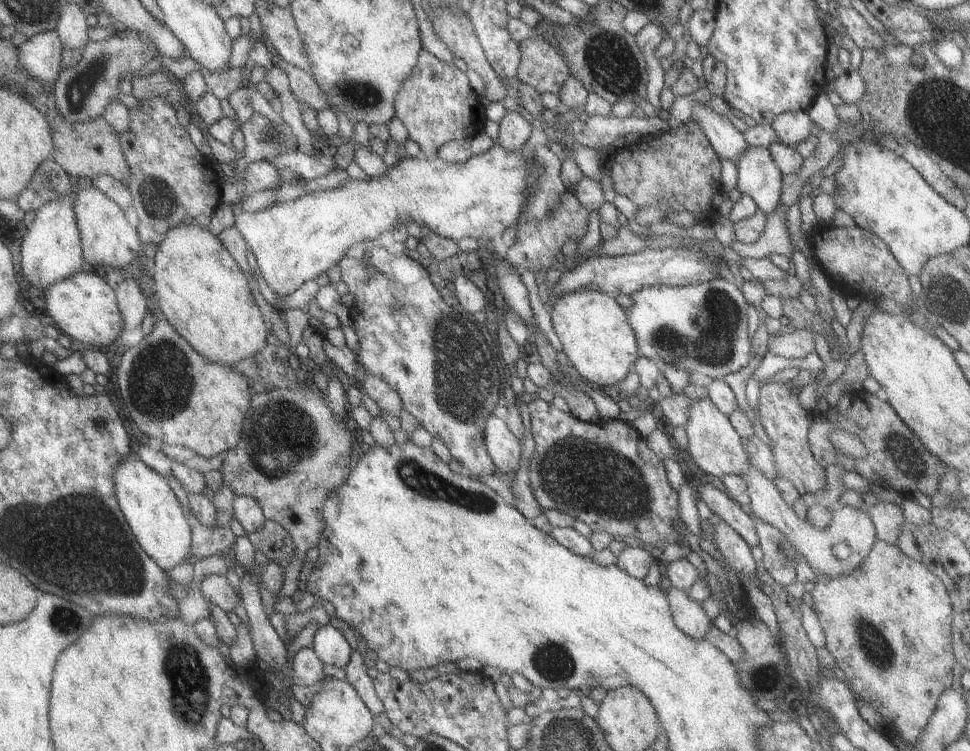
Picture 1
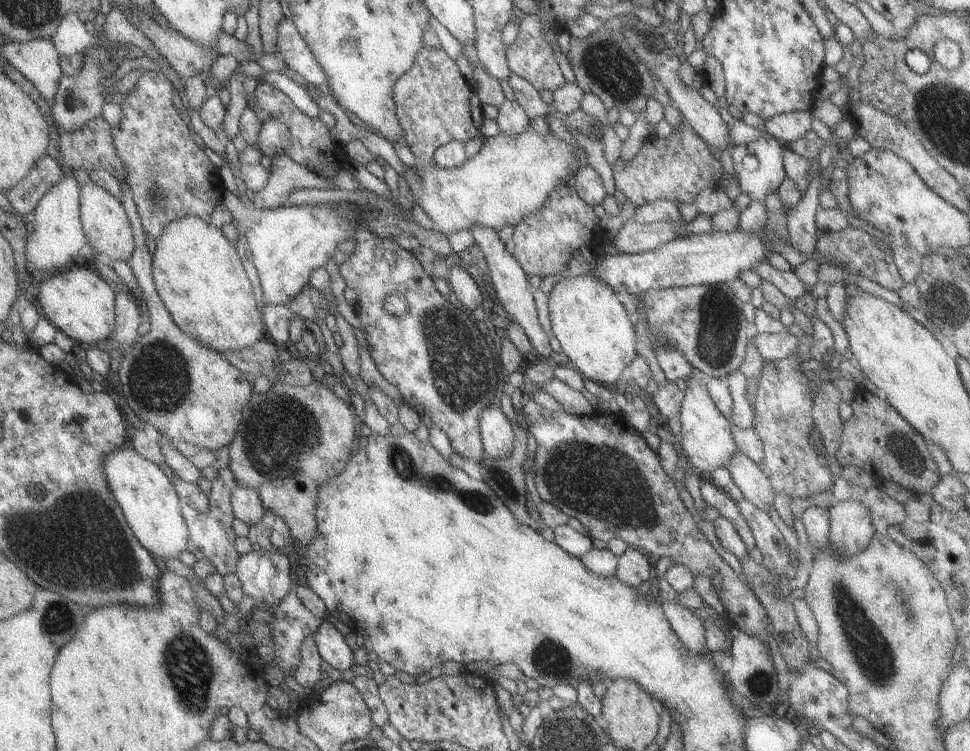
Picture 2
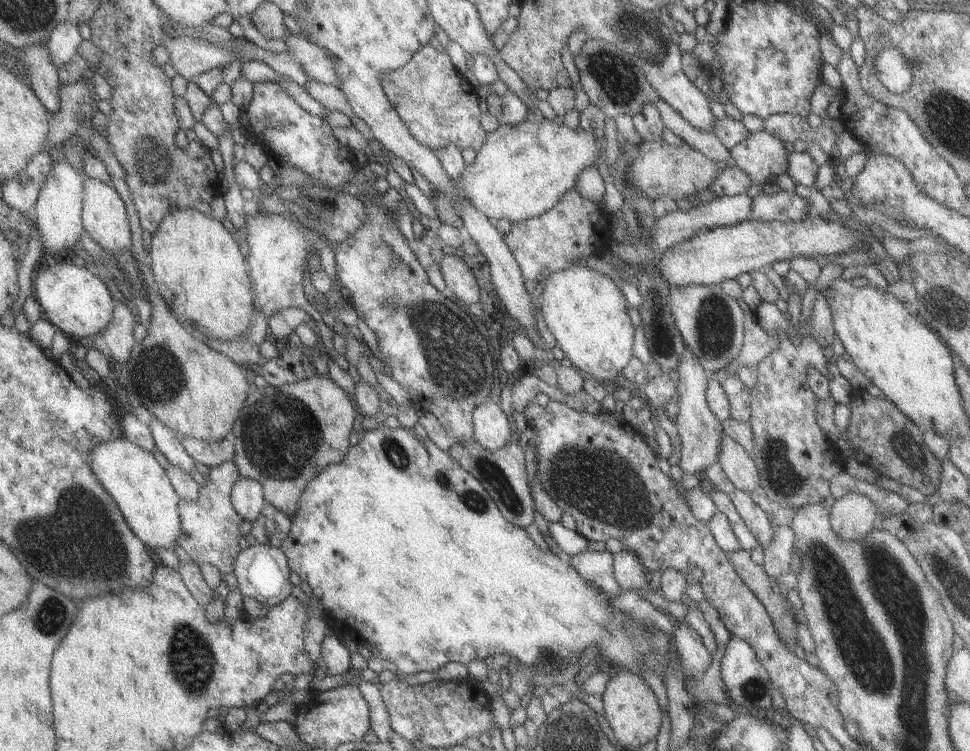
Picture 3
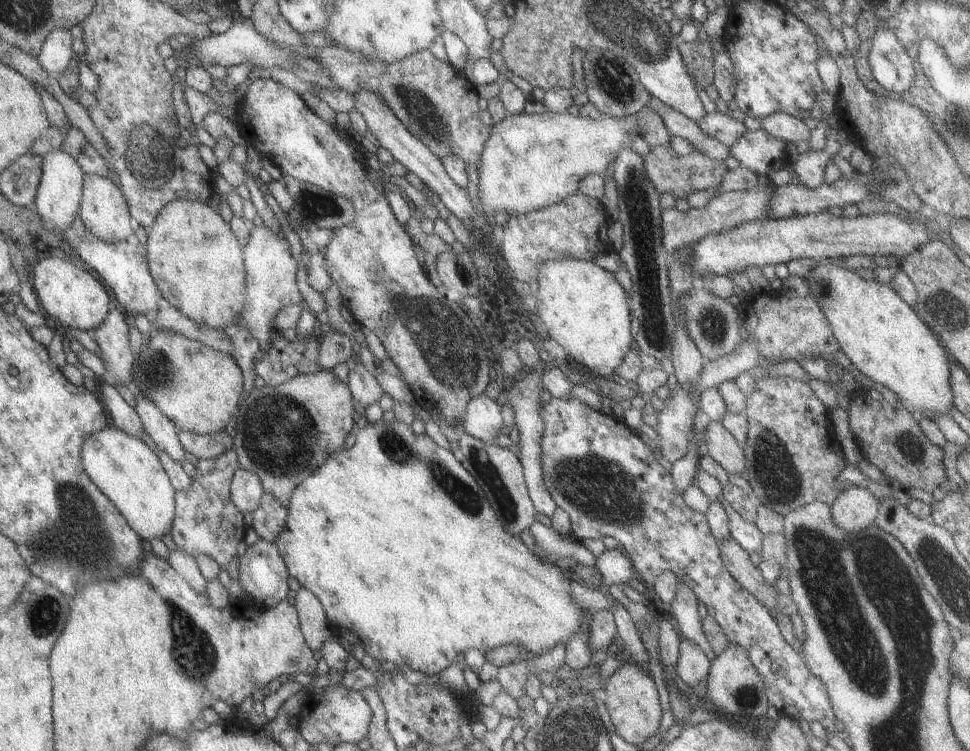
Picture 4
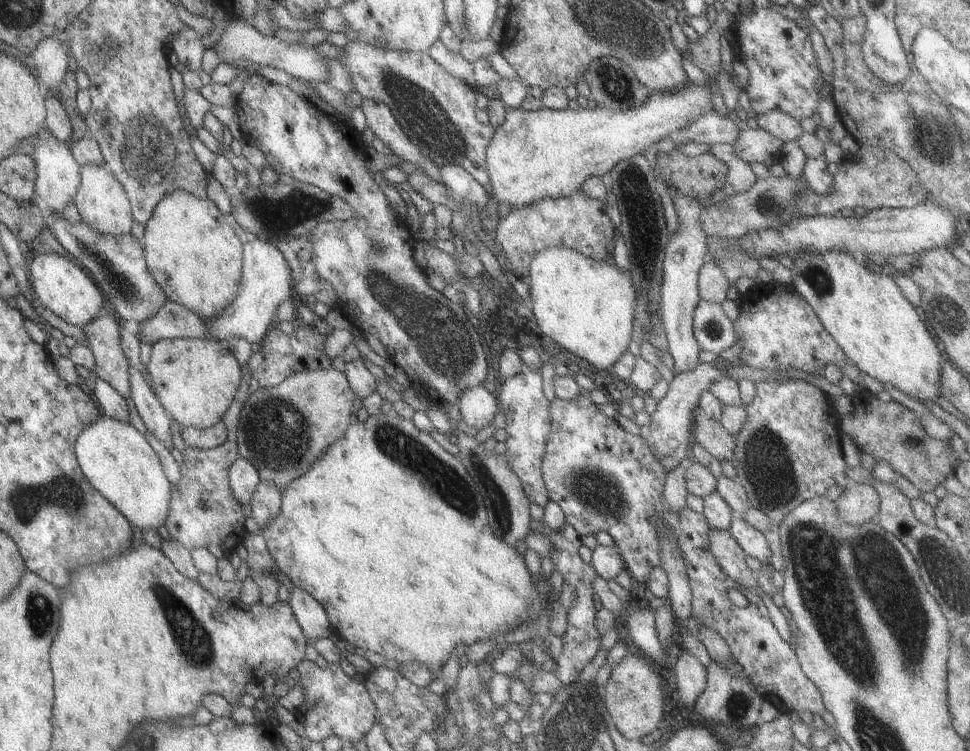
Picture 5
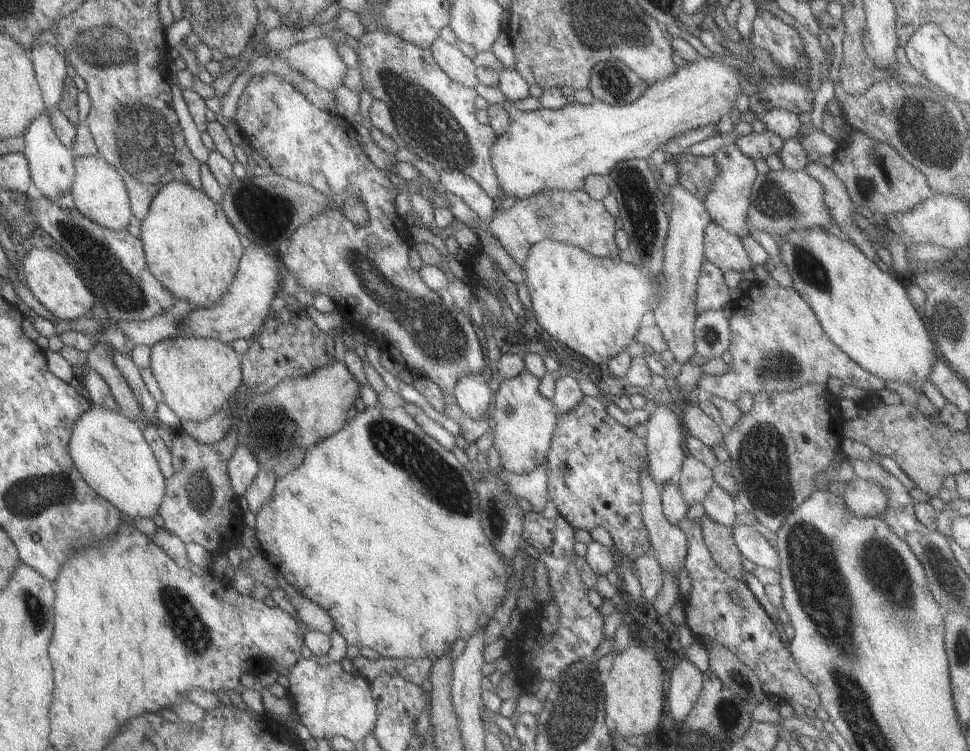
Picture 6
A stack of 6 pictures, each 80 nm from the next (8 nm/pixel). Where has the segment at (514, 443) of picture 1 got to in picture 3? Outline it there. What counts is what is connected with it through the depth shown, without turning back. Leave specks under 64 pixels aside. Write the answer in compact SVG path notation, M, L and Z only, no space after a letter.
M491 399L476 405L471 411L473 438L483 448L494 451L504 447L511 436L511 428L499 405Z

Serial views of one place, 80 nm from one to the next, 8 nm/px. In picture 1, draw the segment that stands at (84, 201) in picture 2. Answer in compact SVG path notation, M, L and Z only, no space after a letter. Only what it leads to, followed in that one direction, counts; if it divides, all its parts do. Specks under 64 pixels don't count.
M95 187L77 189L72 202L72 211L78 230L83 262L89 266L123 268L133 262L143 250L143 244L137 238L136 230L128 225L123 211L108 196Z

